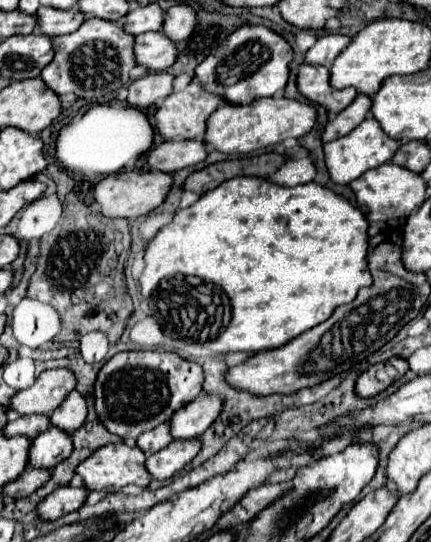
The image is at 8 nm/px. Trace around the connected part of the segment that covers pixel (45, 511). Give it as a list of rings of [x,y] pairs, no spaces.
[[[63,486],[61,490],[55,490],[53,494],[49,494],[47,498],[43,498],[37,504],[37,518],[39,520],[57,520],[73,510],[79,510],[85,502],[85,488],[71,488],[71,486]]]

